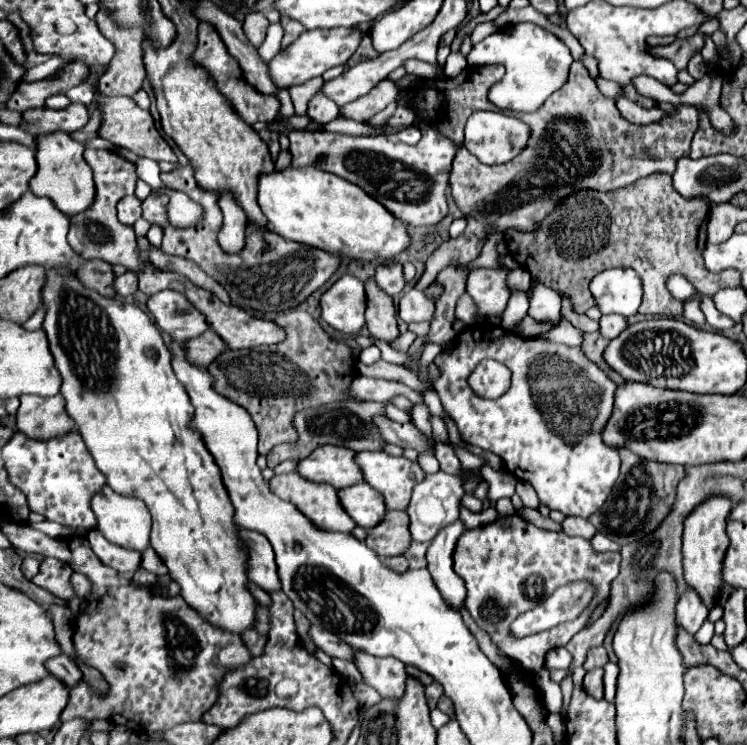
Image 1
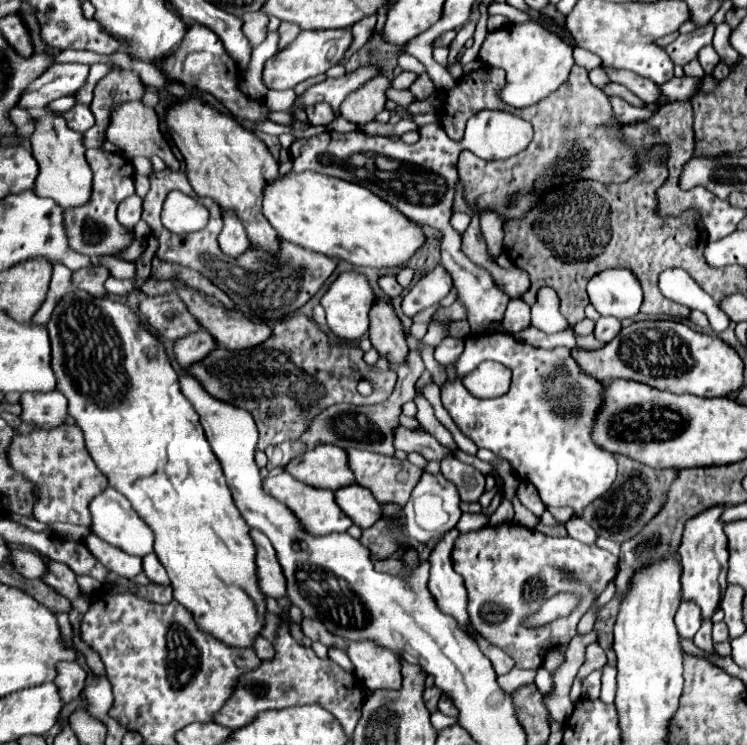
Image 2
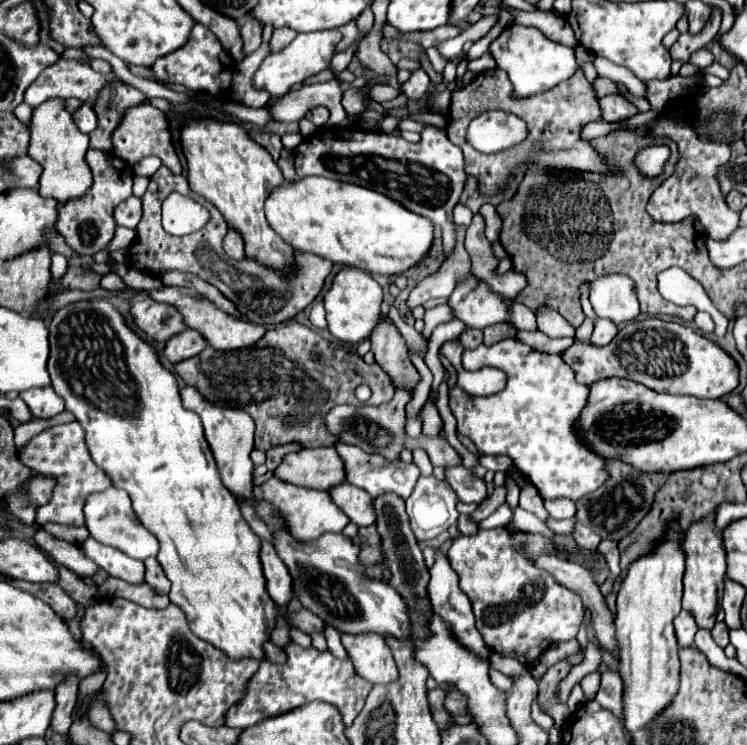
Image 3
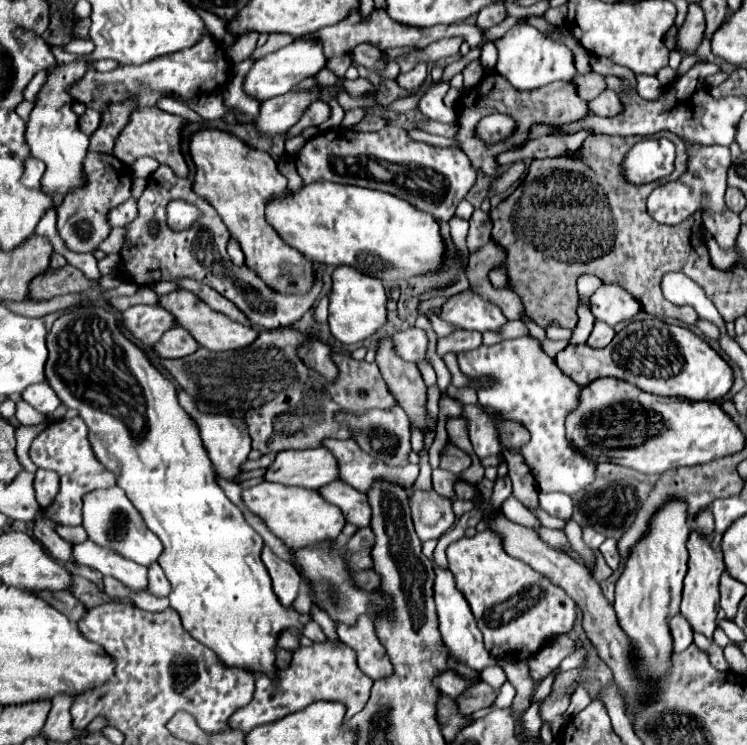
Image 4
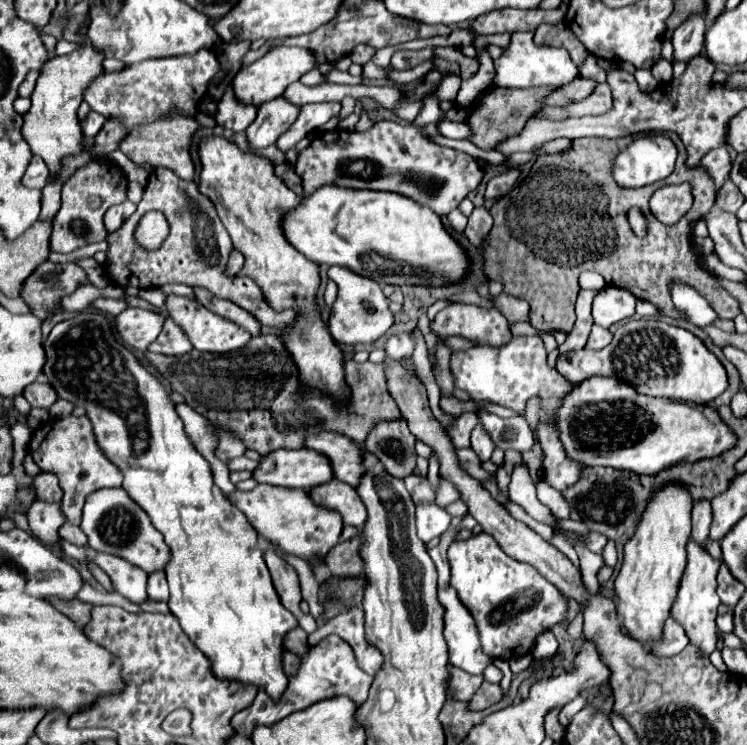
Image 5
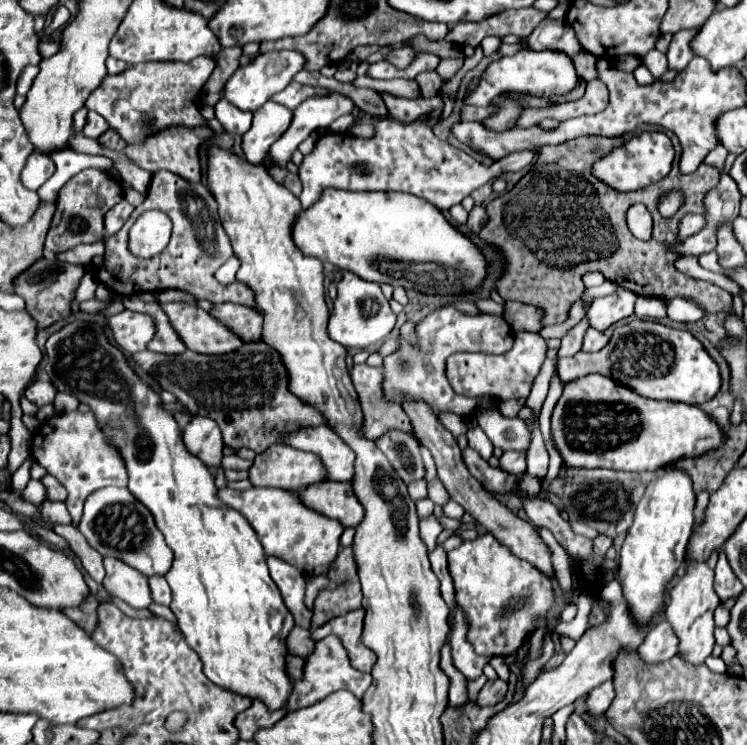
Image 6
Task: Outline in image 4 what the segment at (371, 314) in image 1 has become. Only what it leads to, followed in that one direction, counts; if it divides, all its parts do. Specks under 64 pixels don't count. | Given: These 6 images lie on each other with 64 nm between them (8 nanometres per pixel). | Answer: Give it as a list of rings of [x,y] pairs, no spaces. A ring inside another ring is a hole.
[[[390,338],[380,342],[376,364],[398,406],[408,414],[410,426],[422,434],[426,430],[434,430],[434,418],[426,410],[426,384],[416,364],[400,360],[392,350]]]

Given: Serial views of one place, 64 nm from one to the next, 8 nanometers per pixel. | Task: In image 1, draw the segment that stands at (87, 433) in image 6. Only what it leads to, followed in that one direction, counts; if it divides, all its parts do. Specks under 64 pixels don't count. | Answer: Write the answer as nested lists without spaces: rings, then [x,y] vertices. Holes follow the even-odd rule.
[[[78,430],[52,440],[32,440],[22,432],[14,432],[10,442],[2,448],[2,458],[10,482],[22,488],[22,492],[28,496],[32,512],[38,512],[46,520],[64,526],[82,526],[88,530],[96,526],[90,500],[106,486],[106,477],[96,468]]]

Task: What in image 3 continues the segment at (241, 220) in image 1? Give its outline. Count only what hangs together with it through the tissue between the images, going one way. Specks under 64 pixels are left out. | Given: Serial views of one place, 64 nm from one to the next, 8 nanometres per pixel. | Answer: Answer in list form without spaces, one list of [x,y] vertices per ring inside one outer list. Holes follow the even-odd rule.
[[[228,232],[226,238],[224,238],[224,248],[226,248],[226,254],[232,256],[234,260],[242,260],[246,254],[244,254],[244,242],[238,234],[234,232]]]

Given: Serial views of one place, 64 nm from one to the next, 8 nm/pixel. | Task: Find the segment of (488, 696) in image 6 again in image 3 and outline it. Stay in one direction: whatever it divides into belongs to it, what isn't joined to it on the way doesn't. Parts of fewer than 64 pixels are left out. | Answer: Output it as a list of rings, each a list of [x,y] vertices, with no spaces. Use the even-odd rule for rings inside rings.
[[[458,690],[448,692],[448,696],[446,696],[446,704],[444,704],[444,706],[448,708],[448,712],[450,712],[452,716],[462,716],[462,714],[468,712],[466,696],[464,696],[462,692],[458,692]]]

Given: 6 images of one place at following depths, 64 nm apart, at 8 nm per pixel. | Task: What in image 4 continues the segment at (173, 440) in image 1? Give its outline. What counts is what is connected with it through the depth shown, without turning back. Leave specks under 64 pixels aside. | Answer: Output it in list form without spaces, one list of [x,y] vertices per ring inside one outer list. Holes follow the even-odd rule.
[[[88,304],[62,314],[46,336],[46,348],[46,380],[66,406],[76,408],[80,418],[88,422],[88,438],[96,458],[116,474],[118,486],[164,544],[164,554],[158,564],[172,584],[172,592],[168,594],[170,608],[178,612],[184,630],[216,652],[226,668],[242,668],[278,682],[278,636],[286,628],[304,628],[310,616],[298,614],[294,608],[284,608],[276,600],[272,580],[260,558],[264,540],[216,484],[214,466],[200,440],[200,430],[180,408],[172,380],[154,370],[146,354],[122,336],[116,316],[104,306]]]

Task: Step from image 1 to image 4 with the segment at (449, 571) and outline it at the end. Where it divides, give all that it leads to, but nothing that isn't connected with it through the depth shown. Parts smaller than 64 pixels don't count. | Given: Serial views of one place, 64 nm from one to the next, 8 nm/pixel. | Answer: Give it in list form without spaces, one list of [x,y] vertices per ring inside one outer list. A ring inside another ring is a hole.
[[[436,568],[436,580],[434,580],[434,600],[436,600],[436,612],[438,612],[438,620],[440,620],[440,632],[442,638],[448,646],[448,652],[454,660],[460,660],[460,664],[466,664],[468,668],[472,668],[474,672],[484,670],[486,666],[496,664],[496,660],[486,652],[484,644],[482,644],[482,632],[476,626],[476,620],[468,608],[468,602],[464,600],[464,596],[460,596],[460,590],[454,586],[452,574],[446,570]]]

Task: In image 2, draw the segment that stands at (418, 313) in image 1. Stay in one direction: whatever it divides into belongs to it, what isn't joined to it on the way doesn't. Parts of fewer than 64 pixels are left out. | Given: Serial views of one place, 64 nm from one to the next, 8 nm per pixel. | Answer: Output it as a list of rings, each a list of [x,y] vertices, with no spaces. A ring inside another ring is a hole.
[[[440,264],[436,270],[430,270],[426,276],[422,276],[414,288],[404,296],[402,310],[406,316],[414,316],[422,308],[438,304],[448,292],[452,290],[452,276],[450,272]]]

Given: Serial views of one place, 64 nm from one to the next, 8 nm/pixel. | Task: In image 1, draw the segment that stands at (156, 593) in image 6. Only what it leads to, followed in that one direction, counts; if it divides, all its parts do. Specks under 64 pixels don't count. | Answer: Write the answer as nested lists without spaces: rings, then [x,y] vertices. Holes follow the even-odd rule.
[[[148,548],[142,554],[142,568],[156,574],[156,576],[166,576],[168,574],[168,570],[164,568],[164,562],[160,560],[160,556],[156,556],[156,552],[152,548]]]

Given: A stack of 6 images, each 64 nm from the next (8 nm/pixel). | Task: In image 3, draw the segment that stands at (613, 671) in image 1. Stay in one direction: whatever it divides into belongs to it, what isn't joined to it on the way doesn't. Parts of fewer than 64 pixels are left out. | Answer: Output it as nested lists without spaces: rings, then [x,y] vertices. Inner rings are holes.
[[[604,672],[602,684],[596,694],[596,702],[600,702],[606,710],[610,710],[622,722],[622,708],[624,708],[624,682],[618,672]]]

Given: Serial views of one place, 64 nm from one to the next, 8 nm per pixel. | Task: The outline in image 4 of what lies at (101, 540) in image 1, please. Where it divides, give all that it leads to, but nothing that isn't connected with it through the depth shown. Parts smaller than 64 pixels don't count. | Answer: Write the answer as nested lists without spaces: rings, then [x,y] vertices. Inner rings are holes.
[[[90,540],[72,546],[72,554],[78,564],[86,564],[102,574],[110,574],[112,578],[120,580],[126,588],[130,588],[134,592],[144,590],[148,584],[148,568],[144,568],[132,560],[126,560],[116,552],[100,548],[100,546],[92,544]]]

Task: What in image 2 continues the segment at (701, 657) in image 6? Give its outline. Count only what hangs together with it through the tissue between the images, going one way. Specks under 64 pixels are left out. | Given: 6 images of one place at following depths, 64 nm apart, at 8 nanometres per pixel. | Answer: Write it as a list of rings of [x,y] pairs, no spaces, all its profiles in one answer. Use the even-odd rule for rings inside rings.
[[[712,508],[712,512],[702,512],[700,516],[696,516],[696,520],[690,520],[678,546],[682,564],[682,598],[686,602],[694,602],[696,606],[700,606],[702,620],[712,618],[728,586],[726,580],[728,548],[726,548],[726,534],[720,524],[720,512],[722,508]]]

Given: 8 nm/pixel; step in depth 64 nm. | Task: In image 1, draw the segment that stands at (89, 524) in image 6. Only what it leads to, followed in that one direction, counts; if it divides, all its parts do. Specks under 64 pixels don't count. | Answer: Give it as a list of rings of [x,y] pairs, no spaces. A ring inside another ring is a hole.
[[[104,486],[94,498],[92,498],[92,512],[96,514],[96,526],[98,530],[108,536],[112,544],[118,544],[128,550],[138,550],[144,552],[150,546],[150,520],[148,520],[148,510],[140,500],[132,500],[128,496],[116,494],[112,488]]]

